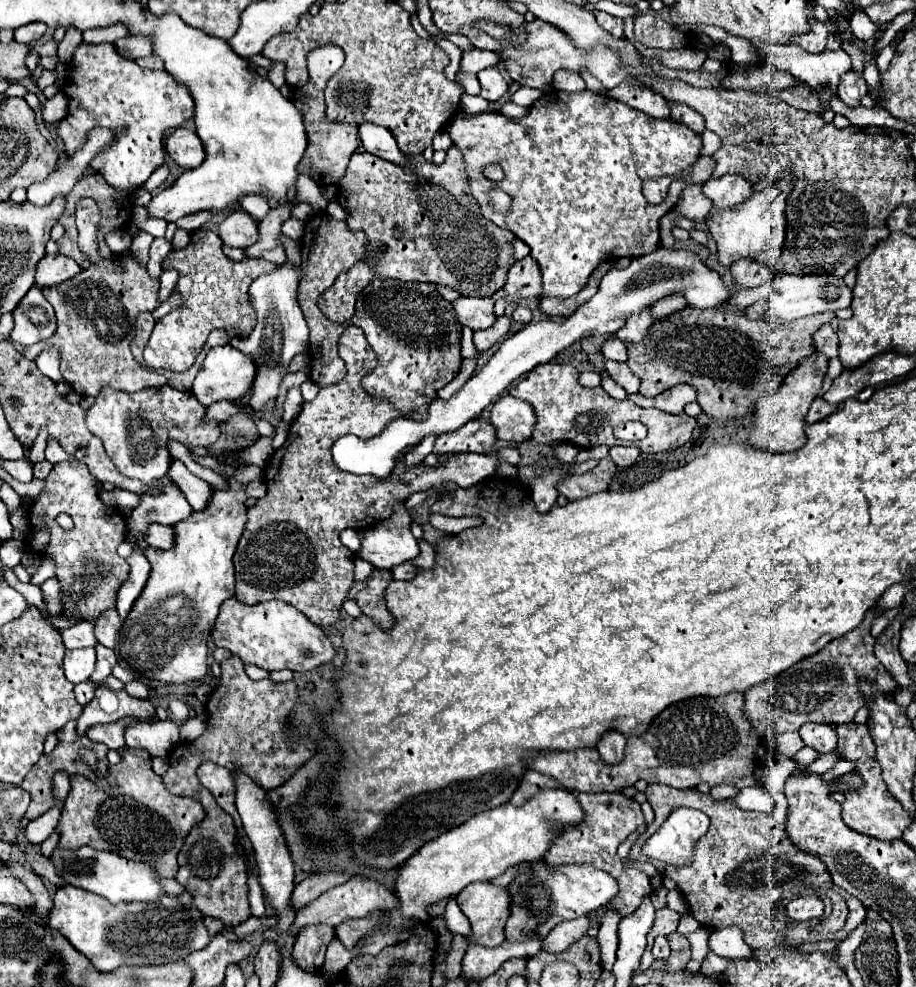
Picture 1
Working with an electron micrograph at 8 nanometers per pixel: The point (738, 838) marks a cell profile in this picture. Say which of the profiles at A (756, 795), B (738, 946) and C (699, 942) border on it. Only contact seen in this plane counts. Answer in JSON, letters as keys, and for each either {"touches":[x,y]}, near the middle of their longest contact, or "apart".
{"A":{"touches":[747,809]},"B":{"touches":[742,933]},"C":{"touches":[705,927]}}

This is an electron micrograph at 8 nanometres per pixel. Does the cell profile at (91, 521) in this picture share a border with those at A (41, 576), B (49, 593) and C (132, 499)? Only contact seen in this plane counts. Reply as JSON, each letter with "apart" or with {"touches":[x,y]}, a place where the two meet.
{"A":{"touches":[54,563]},"B":{"touches":[63,593]},"C":{"touches":[105,503]}}

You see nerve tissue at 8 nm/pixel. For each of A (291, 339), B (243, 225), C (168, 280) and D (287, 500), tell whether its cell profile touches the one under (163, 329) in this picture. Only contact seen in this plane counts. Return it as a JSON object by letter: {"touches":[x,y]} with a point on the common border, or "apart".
{"A":{"touches":[252,304]},"B":{"touches":[220,239]},"C":{"touches":[178,275]},"D":"apart"}

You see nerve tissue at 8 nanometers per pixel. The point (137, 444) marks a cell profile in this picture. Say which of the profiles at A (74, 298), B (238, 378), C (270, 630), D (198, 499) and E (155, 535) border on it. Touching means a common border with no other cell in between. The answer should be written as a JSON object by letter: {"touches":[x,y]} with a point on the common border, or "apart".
{"A":{"touches":[127,391]},"B":{"touches":[197,399]},"C":"apart","D":{"touches":[169,467]},"E":"apart"}

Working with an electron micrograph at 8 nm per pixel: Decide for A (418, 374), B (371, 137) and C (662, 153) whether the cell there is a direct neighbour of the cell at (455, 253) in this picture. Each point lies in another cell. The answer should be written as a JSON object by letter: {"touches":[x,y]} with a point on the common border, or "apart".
{"A":{"touches":[387,278]},"B":{"touches":[384,158]},"C":{"touches":[474,197]}}

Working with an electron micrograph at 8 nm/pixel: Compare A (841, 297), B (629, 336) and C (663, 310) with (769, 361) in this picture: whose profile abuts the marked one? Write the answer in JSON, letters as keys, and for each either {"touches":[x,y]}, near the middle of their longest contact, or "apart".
{"A":{"touches":[799,317]},"B":{"touches":[642,338]},"C":{"touches":[670,315]}}

